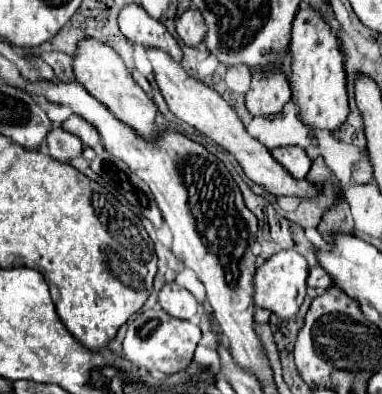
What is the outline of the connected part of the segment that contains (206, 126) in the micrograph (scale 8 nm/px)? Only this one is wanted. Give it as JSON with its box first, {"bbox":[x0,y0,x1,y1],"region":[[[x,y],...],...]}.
{"bbox":[146,49,318,197],"region":[[[146,49],[146,57],[152,63],[154,69],[154,79],[170,107],[170,111],[184,123],[188,123],[190,127],[194,127],[196,131],[200,131],[202,135],[206,135],[208,139],[212,139],[214,143],[218,143],[222,149],[226,149],[228,153],[234,155],[234,159],[240,163],[242,171],[248,175],[250,181],[264,185],[270,193],[274,195],[296,195],[296,197],[314,197],[318,193],[318,187],[308,183],[306,179],[298,181],[292,179],[292,175],[284,169],[280,169],[280,165],[272,159],[270,151],[252,135],[246,133],[242,121],[238,119],[236,111],[206,83],[200,83],[198,79],[194,79],[192,75],[188,75],[184,71],[184,67],[174,61],[166,51],[160,49]]]}

